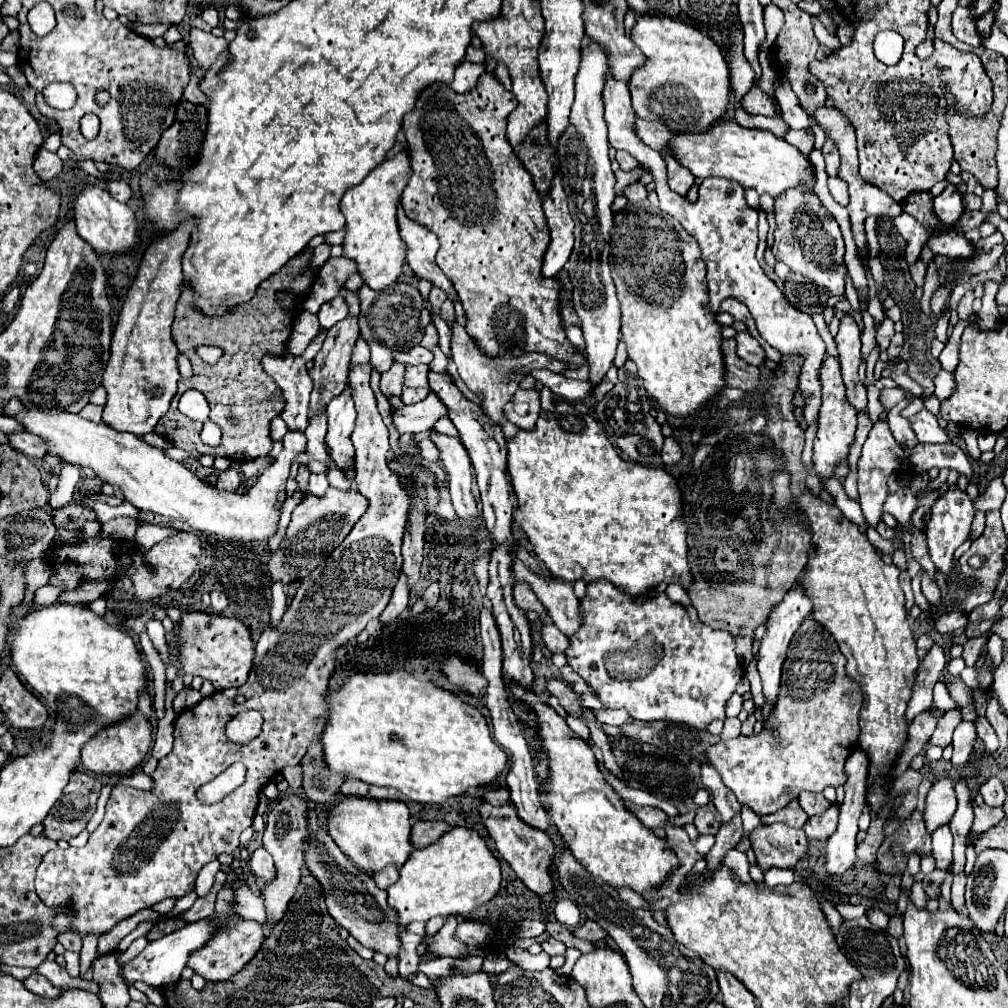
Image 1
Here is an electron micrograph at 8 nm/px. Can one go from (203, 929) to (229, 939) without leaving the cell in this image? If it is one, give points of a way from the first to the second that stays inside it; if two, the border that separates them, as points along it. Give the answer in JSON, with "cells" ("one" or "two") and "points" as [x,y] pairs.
{"cells":"two","points":[[187,966],[190,956],[197,953],[204,946],[209,945],[213,941],[213,937],[221,929],[233,928],[238,922],[245,921]]}

